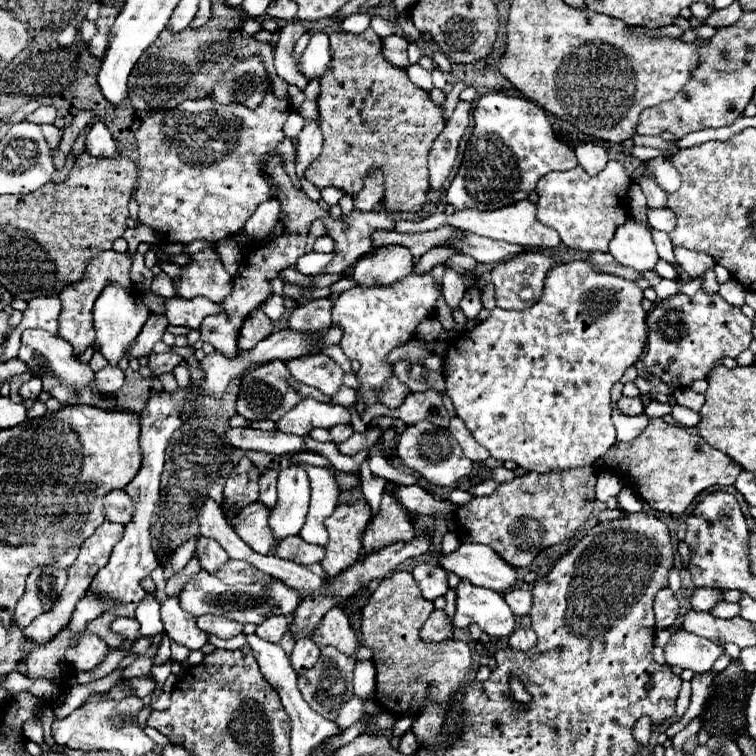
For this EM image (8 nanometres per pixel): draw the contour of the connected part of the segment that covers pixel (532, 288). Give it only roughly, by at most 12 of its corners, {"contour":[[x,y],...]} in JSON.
{"contour":[[524,252],[492,270],[496,304],[530,308],[554,258]]}

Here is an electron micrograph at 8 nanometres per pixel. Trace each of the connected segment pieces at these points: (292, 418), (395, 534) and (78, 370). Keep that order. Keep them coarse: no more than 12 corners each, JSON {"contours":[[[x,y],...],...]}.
{"contours":[[[304,398],[278,420],[278,430],[306,436],[310,428],[352,424],[352,412]],[[384,494],[362,544],[366,552],[414,538],[410,514]],[[24,330],[18,358],[60,404],[118,410],[90,364],[44,330]]]}

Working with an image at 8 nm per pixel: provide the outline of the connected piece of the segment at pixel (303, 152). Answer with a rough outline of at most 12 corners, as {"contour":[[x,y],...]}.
{"contour":[[306,120],[296,140],[296,174],[322,152],[318,120]]}

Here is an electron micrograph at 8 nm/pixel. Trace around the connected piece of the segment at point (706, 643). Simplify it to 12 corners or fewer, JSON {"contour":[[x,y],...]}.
{"contour":[[672,632],[664,646],[668,666],[708,672],[724,652],[741,649],[718,646],[698,634]]}

